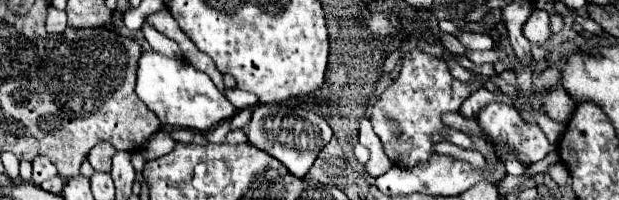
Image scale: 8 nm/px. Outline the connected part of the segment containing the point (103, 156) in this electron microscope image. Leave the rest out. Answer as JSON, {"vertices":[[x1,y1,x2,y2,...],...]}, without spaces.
{"vertices":[[97,143,91,153,89,153,89,163,95,171,103,171,103,173,109,173,111,169,111,157,113,157,115,149,113,145,109,143]]}

